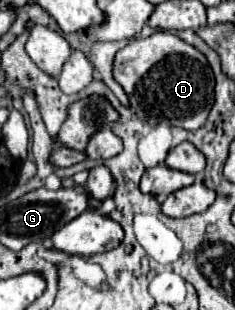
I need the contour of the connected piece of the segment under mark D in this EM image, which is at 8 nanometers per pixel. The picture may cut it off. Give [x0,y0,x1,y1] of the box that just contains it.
[114,32,214,130]

